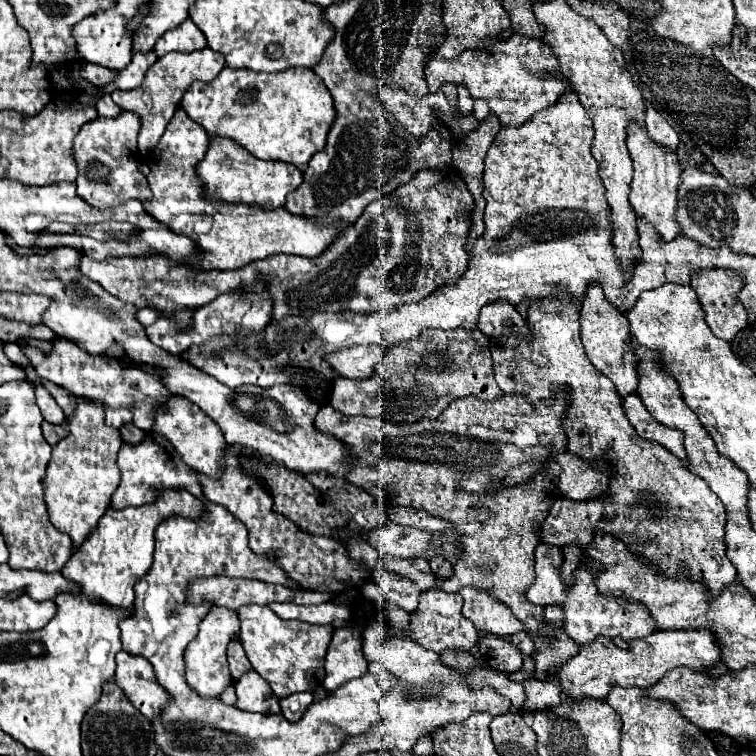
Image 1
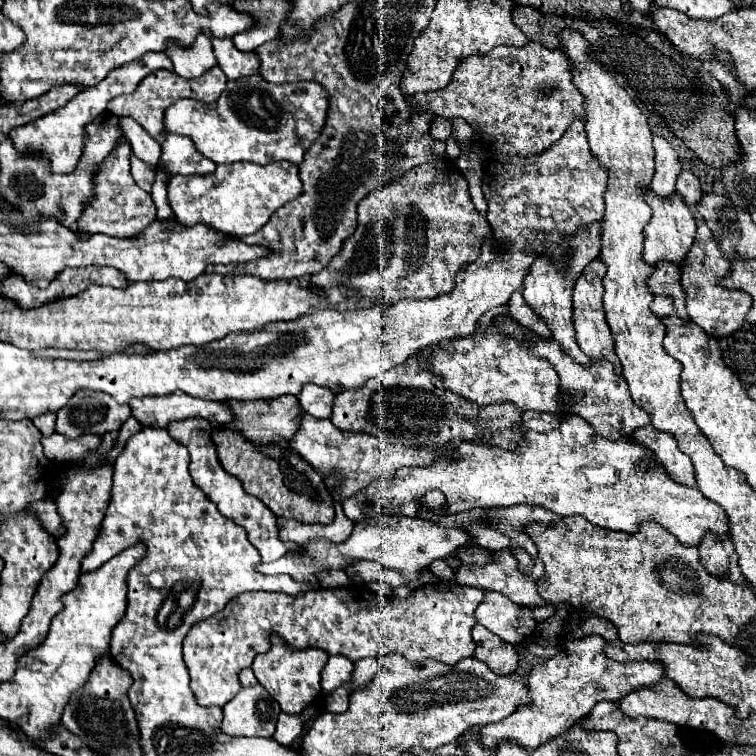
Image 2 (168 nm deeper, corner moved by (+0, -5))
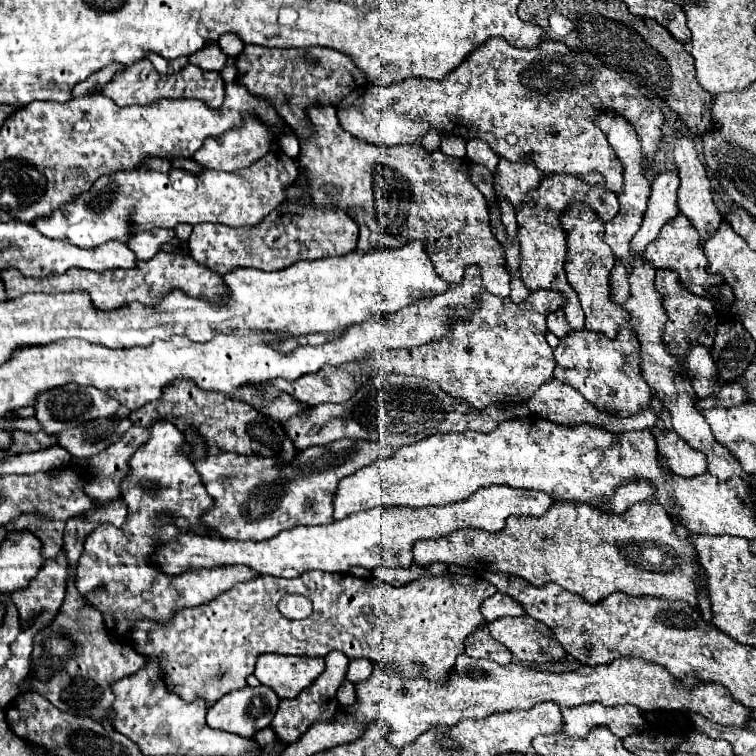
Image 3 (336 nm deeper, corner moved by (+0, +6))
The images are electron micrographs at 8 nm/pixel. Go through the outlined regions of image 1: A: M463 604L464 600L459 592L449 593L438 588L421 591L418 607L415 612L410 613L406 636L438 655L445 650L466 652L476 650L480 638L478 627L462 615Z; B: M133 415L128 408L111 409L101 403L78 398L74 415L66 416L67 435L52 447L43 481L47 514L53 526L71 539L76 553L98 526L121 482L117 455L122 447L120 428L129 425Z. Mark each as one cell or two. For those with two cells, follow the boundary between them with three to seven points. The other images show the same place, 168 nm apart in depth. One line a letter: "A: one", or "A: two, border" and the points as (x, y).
A: one
B: two, border (105, 406), (104, 421), (109, 426), (118, 429)

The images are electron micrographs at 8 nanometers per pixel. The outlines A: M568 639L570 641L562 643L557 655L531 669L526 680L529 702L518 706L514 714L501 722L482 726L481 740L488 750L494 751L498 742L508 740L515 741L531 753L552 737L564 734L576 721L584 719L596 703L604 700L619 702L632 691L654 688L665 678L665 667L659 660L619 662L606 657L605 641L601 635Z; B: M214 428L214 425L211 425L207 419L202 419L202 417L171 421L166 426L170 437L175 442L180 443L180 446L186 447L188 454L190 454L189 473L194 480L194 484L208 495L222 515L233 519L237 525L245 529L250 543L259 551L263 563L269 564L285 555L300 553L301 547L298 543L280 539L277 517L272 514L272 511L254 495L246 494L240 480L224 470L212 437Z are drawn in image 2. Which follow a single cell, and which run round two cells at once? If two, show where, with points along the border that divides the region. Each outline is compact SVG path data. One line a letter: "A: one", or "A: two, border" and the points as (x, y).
A: one
B: one

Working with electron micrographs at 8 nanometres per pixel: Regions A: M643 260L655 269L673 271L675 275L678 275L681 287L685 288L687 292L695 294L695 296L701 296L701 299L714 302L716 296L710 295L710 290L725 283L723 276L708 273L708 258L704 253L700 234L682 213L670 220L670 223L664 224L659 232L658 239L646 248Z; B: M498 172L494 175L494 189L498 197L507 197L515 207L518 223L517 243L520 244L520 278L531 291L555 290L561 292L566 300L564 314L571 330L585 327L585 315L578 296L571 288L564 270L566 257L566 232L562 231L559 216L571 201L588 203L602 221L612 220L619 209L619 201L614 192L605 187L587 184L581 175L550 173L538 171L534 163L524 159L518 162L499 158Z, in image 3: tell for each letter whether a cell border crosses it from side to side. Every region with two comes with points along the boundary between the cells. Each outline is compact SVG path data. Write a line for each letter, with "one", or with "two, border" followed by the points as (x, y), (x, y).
A: one
B: two, border (545, 174), (530, 190), (516, 207)

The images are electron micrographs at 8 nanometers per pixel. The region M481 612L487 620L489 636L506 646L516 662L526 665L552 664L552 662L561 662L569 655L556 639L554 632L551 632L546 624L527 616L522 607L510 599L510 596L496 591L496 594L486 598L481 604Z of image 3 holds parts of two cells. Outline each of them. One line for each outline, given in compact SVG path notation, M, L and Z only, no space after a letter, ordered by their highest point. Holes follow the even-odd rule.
M498 591L484 600L481 604L481 612L487 623L498 618L523 616L525 613L518 603L510 599L510 596L502 595Z
M527 616L504 617L487 623L487 631L489 636L494 638L496 642L506 646L513 655L514 660L526 665L552 664L552 662L561 662L569 654L566 649L556 639L554 632L546 627L546 624Z

